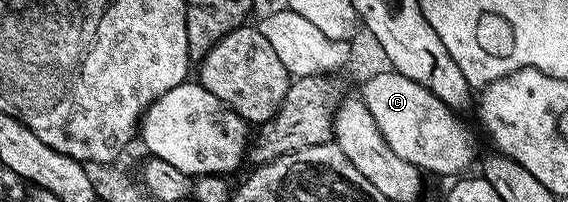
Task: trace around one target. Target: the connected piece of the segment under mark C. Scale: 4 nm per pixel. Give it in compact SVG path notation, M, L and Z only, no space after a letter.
M395 70L362 82L359 89L359 98L375 119L379 133L383 133L383 141L387 141L403 161L411 161L411 165L428 174L430 171L433 175L452 177L460 176L464 167L472 165L472 133L461 124L462 116L443 105L431 89L423 89L419 81L411 81L411 77L403 77Z

